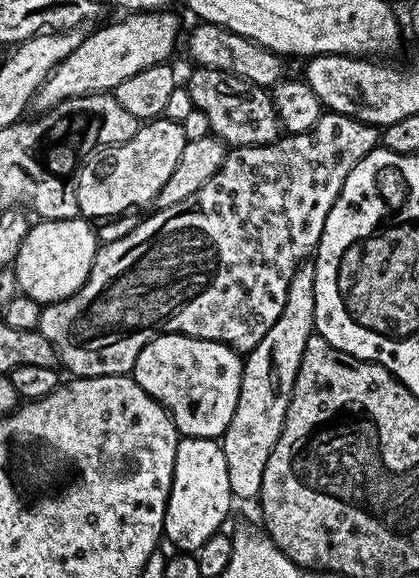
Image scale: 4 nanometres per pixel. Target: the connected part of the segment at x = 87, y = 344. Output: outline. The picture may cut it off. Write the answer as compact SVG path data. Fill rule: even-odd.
M331 111L321 112L318 123L305 133L293 133L281 136L279 141L269 145L237 145L229 148L224 154L222 167L210 180L202 183L202 187L190 199L182 199L182 203L174 203L174 207L156 209L149 212L148 218L137 220L136 226L129 233L113 241L105 241L97 248L96 257L92 261L90 275L84 281L84 286L76 293L71 293L66 299L54 301L40 311L40 324L38 332L56 348L56 355L61 366L72 372L73 378L77 377L118 377L131 374L134 363L138 359L138 351L146 347L156 337L163 333L181 333L187 337L197 337L207 341L221 341L230 345L237 353L246 355L278 323L282 315L282 307L286 307L286 291L290 291L290 279L299 265L305 264L315 254L316 244L320 241L322 227L326 227L326 215L330 215L330 207L338 199L342 191L342 183L346 183L346 175L370 155L372 149L381 144L382 137L377 126L367 125L353 117Z

